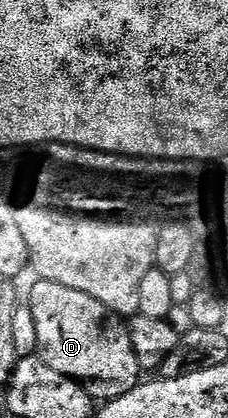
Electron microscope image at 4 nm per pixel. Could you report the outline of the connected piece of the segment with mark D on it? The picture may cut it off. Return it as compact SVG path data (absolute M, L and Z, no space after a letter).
M40 280L35 290L28 292L28 308L35 318L37 352L41 360L59 370L67 378L84 388L88 396L97 402L123 398L142 383L143 369L135 358L128 327L122 317L109 311L103 302L71 290L71 286L59 286L59 282Z

